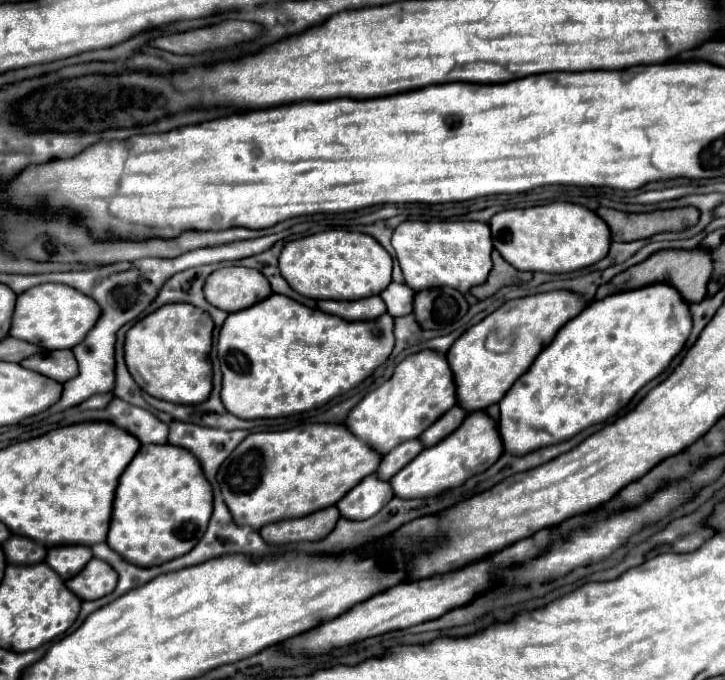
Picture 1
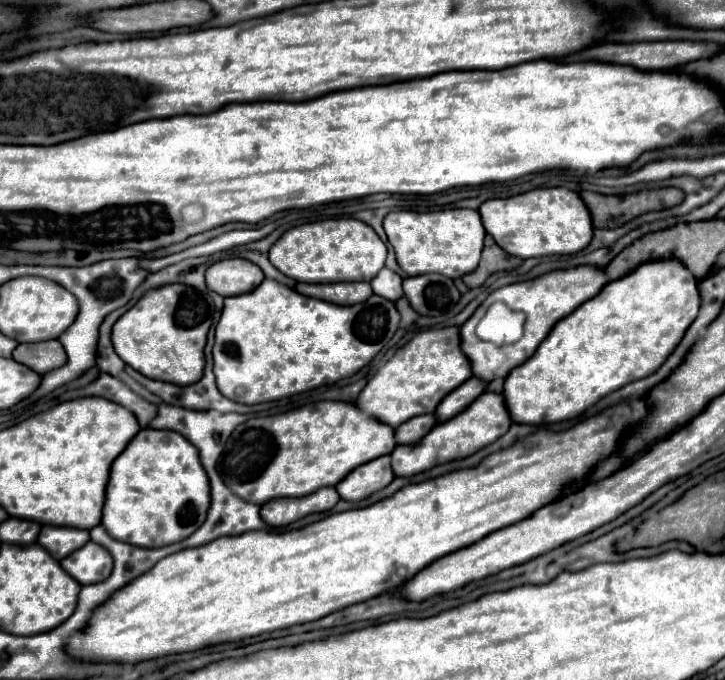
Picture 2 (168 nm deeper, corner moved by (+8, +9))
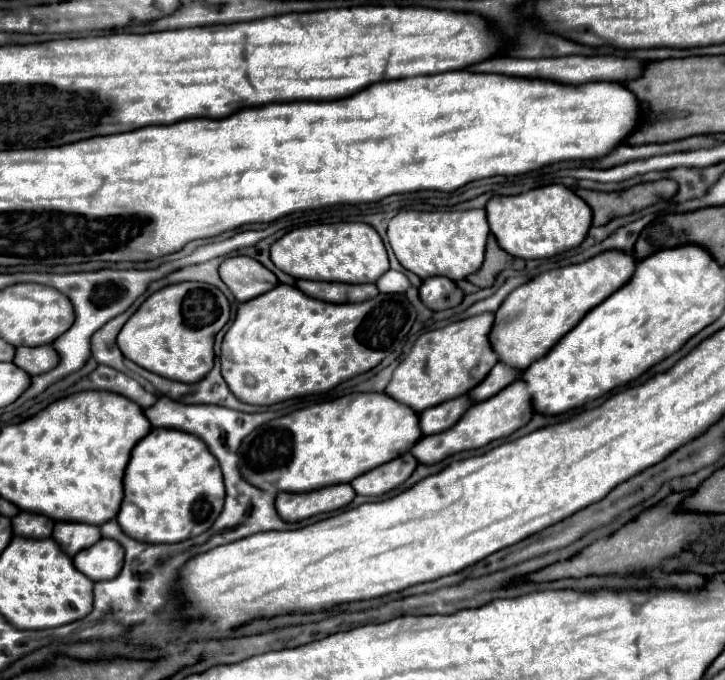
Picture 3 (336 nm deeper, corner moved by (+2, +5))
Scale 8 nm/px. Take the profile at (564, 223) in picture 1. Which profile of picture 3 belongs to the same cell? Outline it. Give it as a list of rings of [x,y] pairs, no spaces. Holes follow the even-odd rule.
[[[544,185],[512,197],[496,195],[486,203],[486,217],[498,245],[522,259],[554,257],[566,249],[578,247],[592,223],[592,213],[586,201],[564,185]]]

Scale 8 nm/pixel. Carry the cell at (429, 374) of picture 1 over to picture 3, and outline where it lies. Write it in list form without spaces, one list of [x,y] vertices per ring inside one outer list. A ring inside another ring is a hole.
[[[494,311],[454,321],[442,329],[420,335],[406,359],[396,367],[394,377],[386,387],[386,395],[412,407],[416,413],[422,413],[428,407],[468,393],[498,363],[498,357],[490,345],[492,325]]]

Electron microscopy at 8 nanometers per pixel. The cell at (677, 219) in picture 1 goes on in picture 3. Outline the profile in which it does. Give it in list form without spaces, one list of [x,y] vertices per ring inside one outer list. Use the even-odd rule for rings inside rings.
[[[660,179],[652,183],[638,183],[630,189],[604,193],[590,189],[576,189],[576,193],[592,207],[594,219],[592,225],[604,225],[614,217],[630,215],[634,211],[642,211],[654,205],[658,199],[670,199],[678,191],[678,183],[672,179]]]

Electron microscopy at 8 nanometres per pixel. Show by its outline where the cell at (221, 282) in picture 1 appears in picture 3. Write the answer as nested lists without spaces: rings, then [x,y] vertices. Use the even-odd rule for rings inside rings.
[[[246,255],[224,259],[220,265],[220,279],[228,285],[240,303],[250,301],[278,285],[278,279],[272,271]]]

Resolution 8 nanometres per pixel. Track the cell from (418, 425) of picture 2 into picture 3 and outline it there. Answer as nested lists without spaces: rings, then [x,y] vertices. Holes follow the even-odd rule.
[[[470,395],[456,397],[454,401],[446,401],[446,405],[438,405],[434,409],[426,409],[426,413],[420,415],[420,427],[424,435],[434,435],[450,429],[470,407],[474,401],[470,401]]]

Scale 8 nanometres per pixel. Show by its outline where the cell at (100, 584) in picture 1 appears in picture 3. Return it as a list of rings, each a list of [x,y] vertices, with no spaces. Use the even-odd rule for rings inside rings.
[[[100,539],[90,549],[84,549],[74,557],[74,565],[92,581],[112,579],[120,573],[124,561],[124,549],[114,539]]]

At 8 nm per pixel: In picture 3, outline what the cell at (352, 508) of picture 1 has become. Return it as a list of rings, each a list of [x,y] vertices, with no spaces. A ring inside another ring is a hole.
[[[404,453],[402,457],[388,461],[386,465],[380,465],[370,473],[364,473],[362,477],[356,477],[350,485],[358,495],[378,497],[404,483],[412,475],[416,465],[418,461],[412,457],[412,453]]]

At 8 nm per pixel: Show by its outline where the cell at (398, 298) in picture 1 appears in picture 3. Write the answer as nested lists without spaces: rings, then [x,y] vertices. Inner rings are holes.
[[[390,269],[376,281],[376,285],[380,293],[404,293],[410,287],[410,281],[404,273]]]

